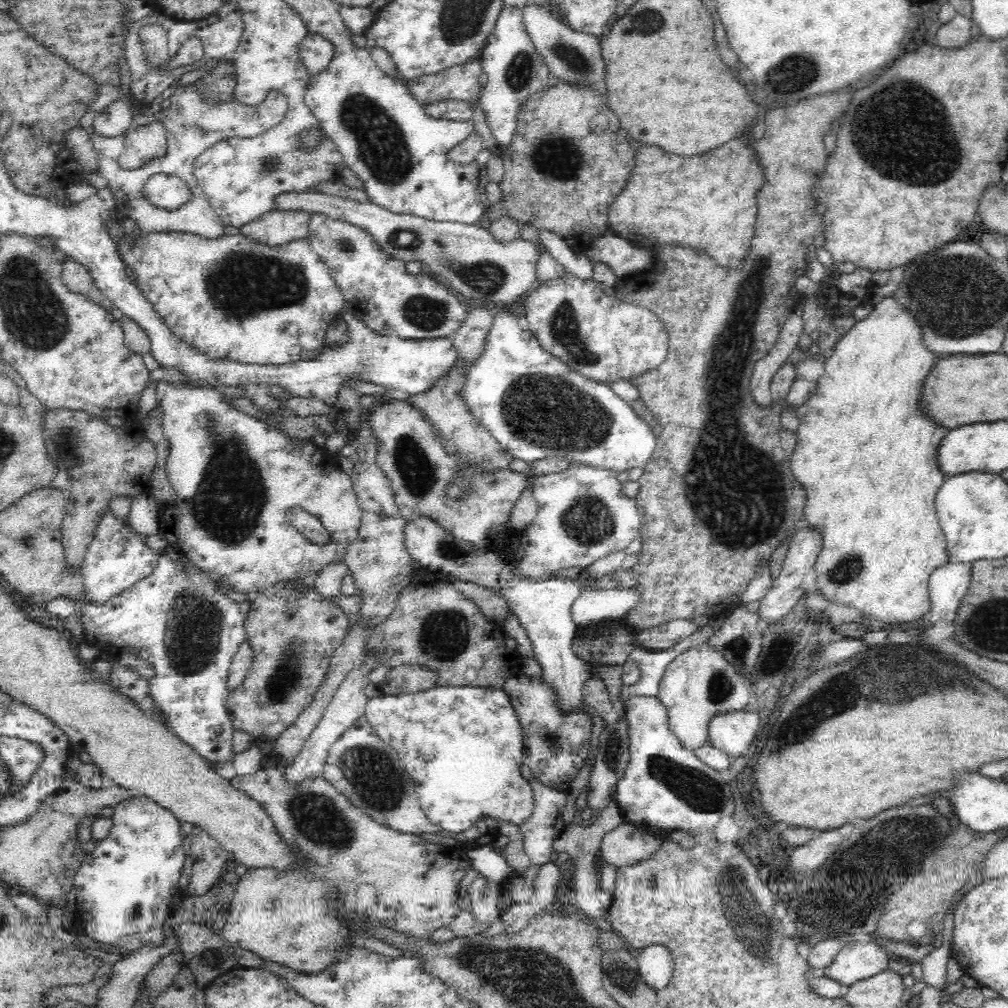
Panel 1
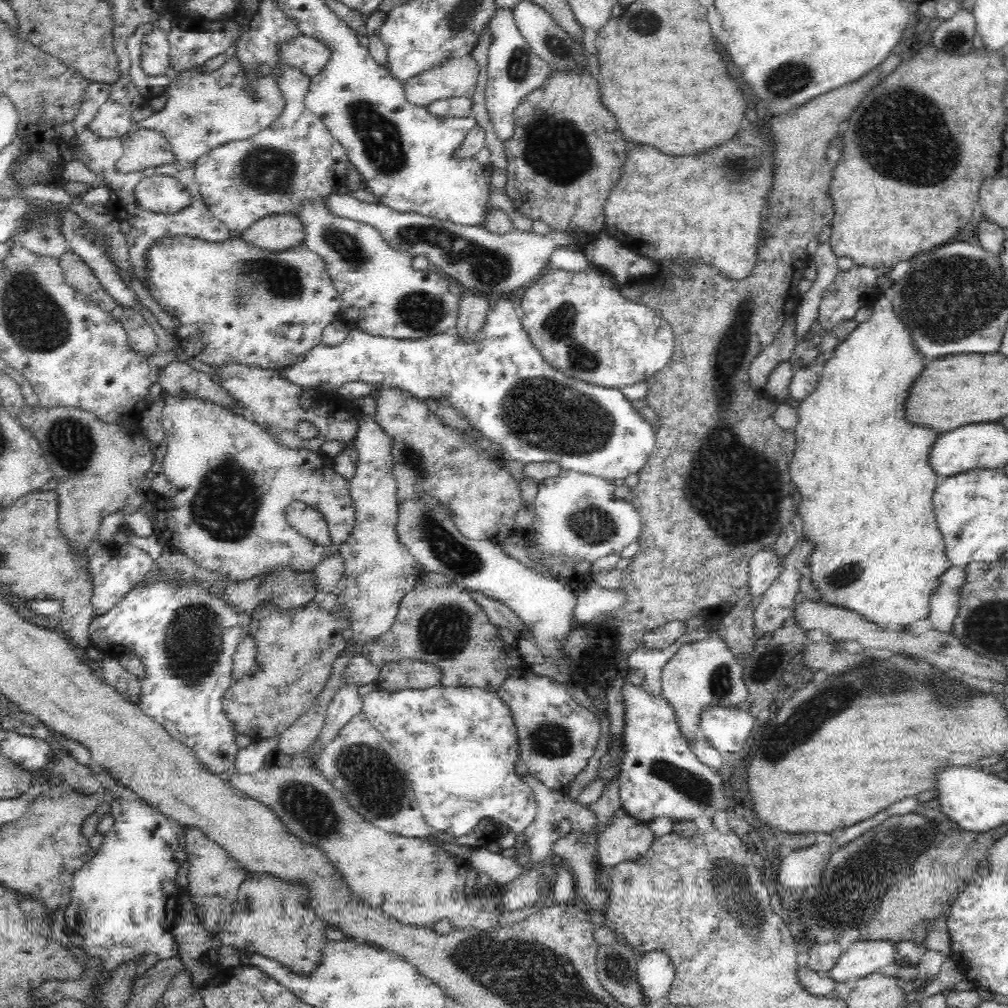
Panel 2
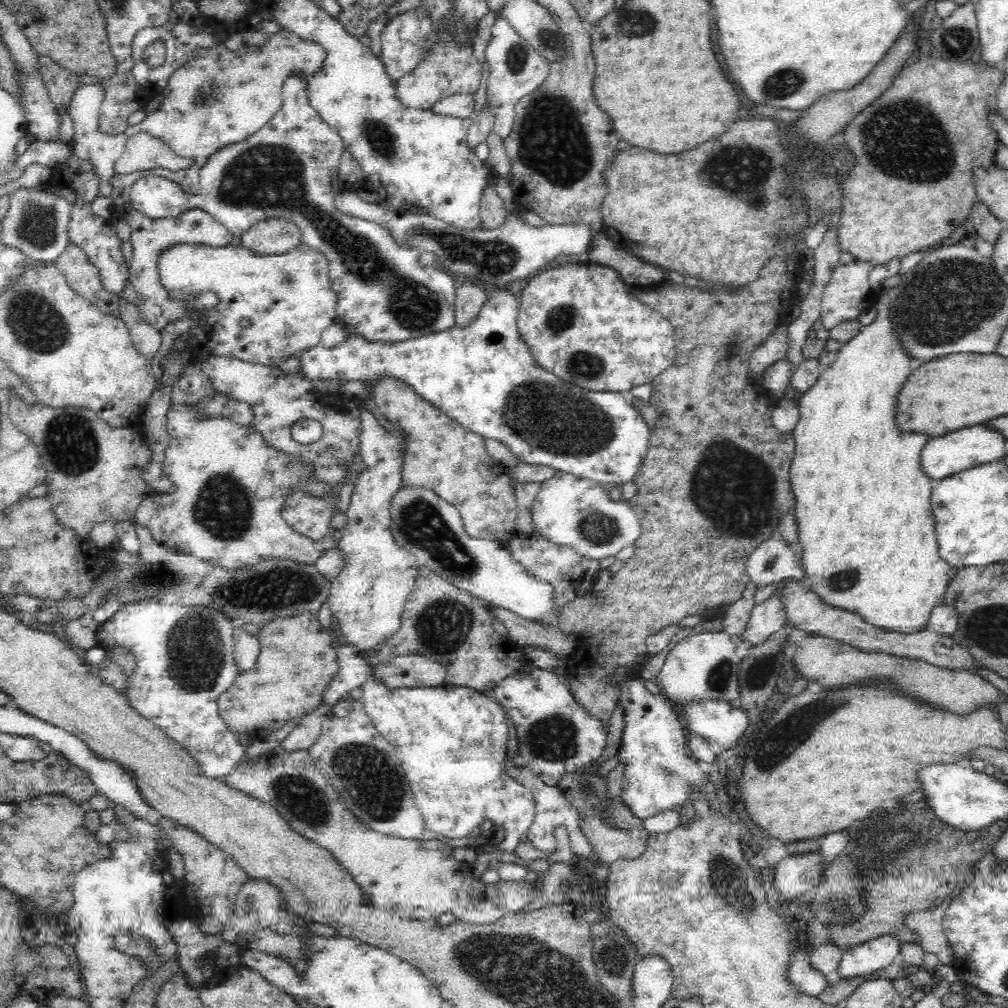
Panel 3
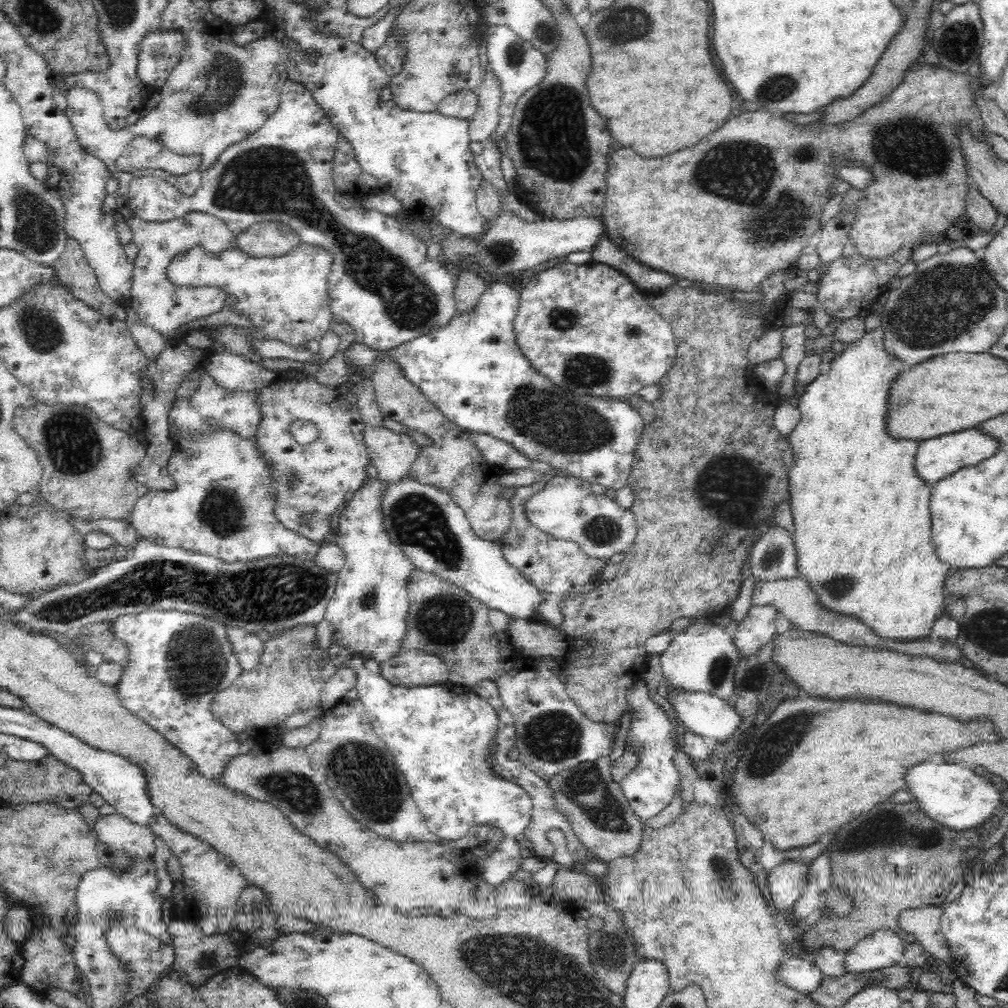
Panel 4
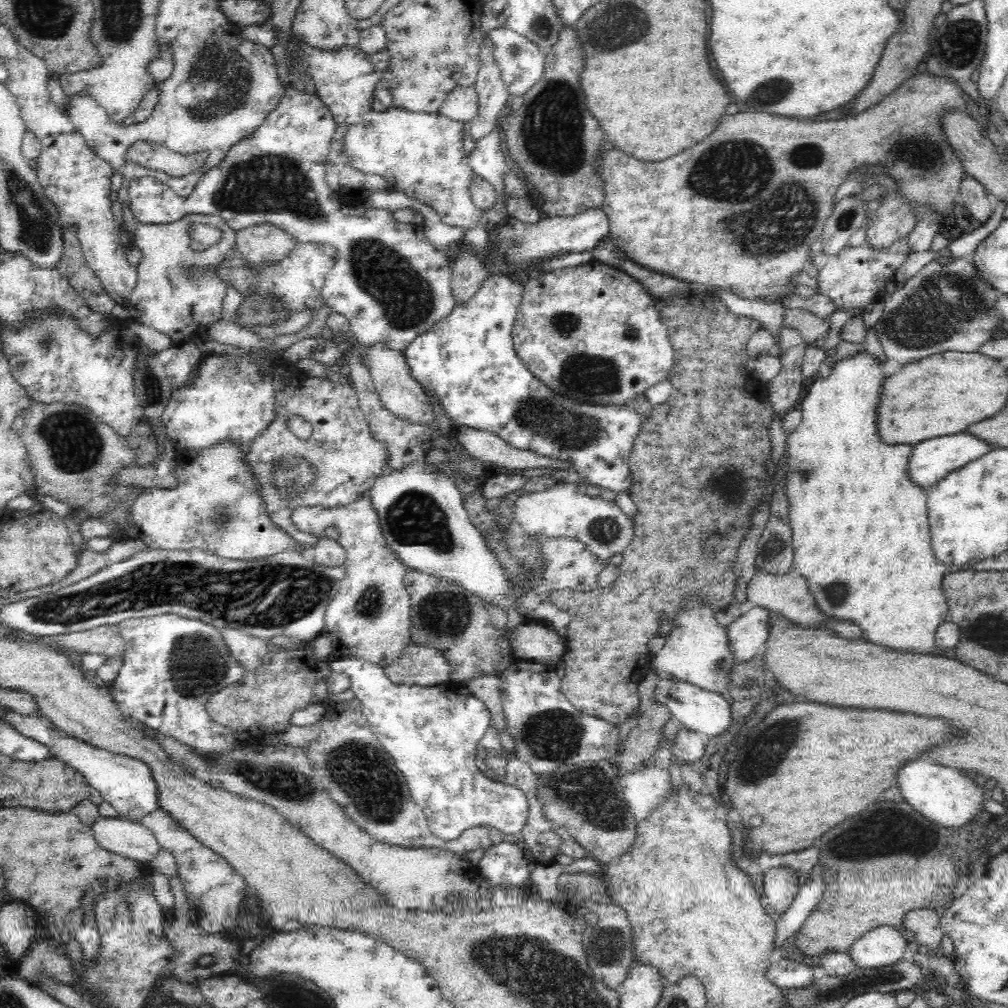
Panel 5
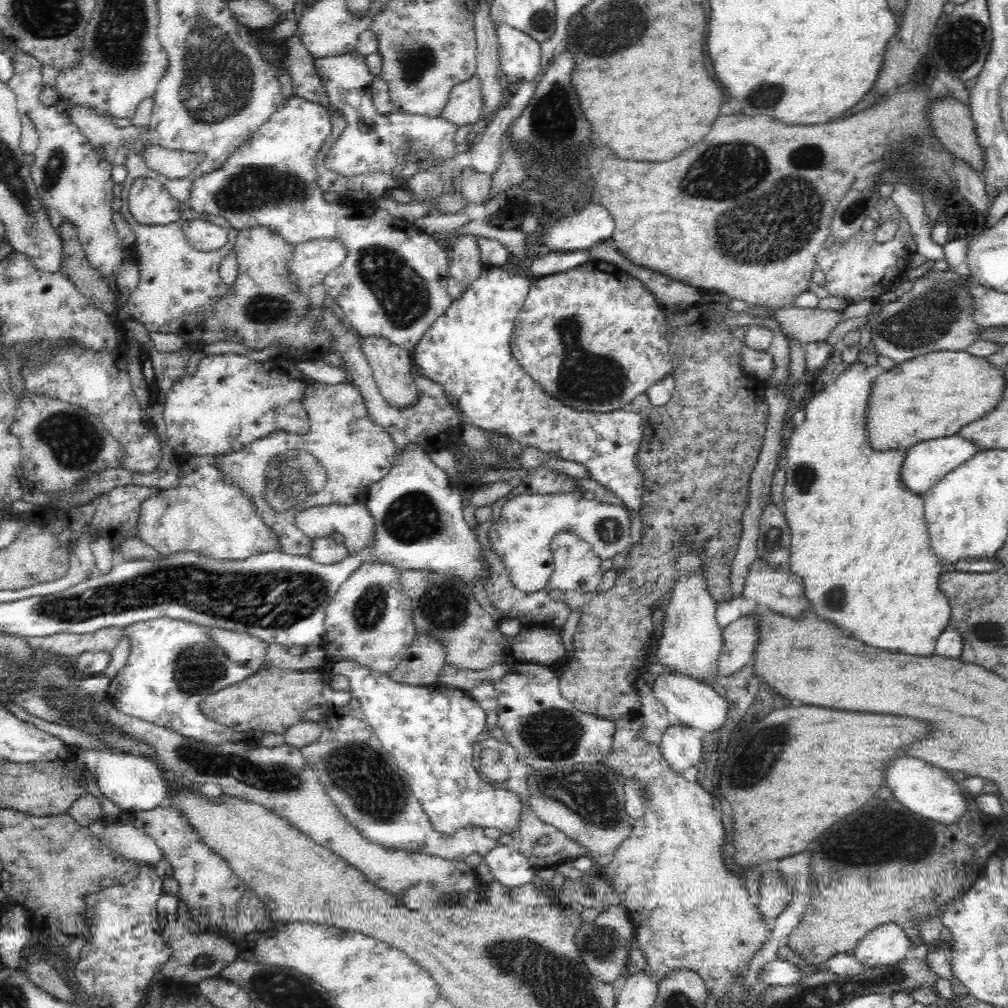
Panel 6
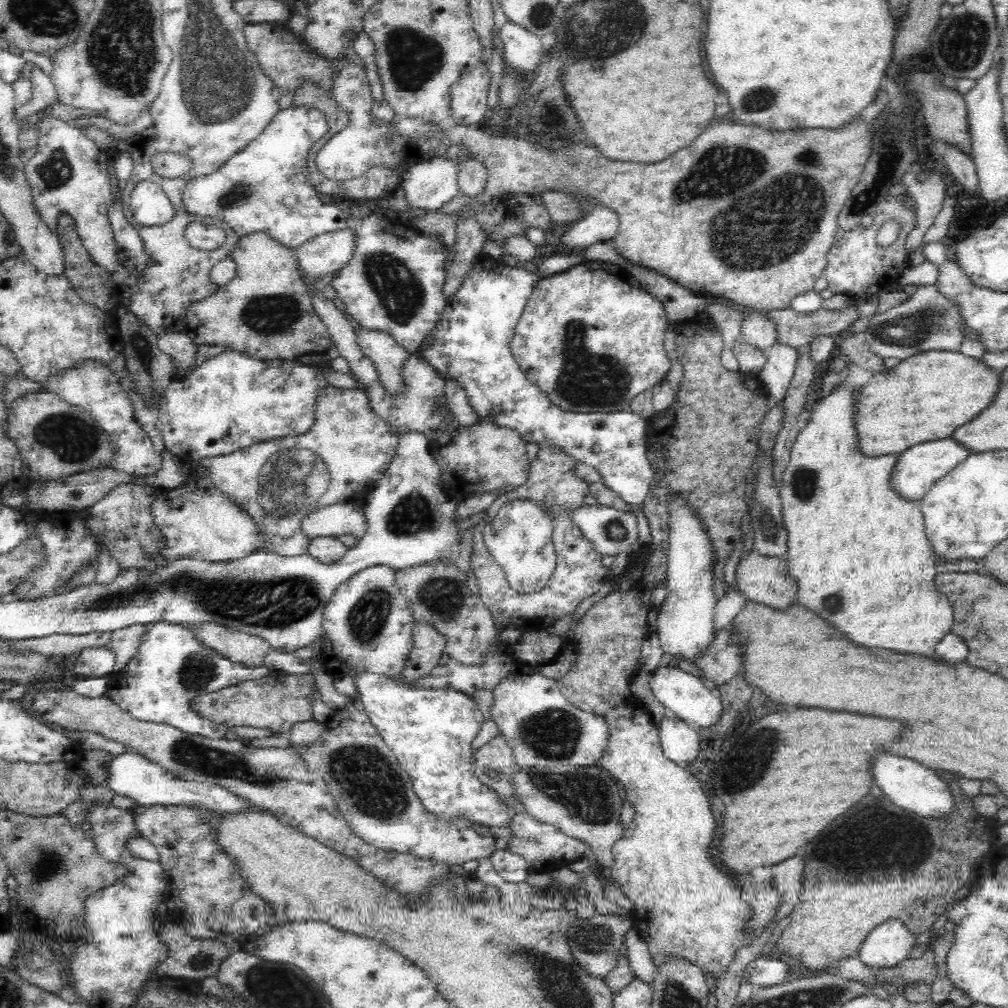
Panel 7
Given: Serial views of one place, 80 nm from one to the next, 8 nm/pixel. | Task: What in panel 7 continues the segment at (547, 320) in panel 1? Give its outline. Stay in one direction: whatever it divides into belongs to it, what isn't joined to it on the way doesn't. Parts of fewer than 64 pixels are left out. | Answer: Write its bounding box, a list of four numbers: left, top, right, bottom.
[511,261,670,412]

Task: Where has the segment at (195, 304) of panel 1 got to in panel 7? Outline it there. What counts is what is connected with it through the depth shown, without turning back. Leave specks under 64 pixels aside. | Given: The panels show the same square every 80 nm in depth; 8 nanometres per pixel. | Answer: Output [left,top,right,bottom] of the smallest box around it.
[294,227,359,283]

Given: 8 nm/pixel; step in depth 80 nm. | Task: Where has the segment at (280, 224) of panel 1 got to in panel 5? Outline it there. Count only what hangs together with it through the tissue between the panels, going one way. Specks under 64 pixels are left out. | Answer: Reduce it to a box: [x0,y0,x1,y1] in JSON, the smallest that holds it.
[235,224,297,269]

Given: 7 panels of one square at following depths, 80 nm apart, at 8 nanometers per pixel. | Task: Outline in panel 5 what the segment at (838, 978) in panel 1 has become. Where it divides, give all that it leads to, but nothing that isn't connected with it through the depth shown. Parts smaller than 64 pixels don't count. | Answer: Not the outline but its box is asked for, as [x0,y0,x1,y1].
[849,925,908,968]

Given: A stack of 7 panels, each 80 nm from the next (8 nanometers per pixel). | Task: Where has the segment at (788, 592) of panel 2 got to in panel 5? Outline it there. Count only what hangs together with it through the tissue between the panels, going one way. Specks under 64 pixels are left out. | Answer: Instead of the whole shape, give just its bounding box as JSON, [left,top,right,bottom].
[725,606,768,668]

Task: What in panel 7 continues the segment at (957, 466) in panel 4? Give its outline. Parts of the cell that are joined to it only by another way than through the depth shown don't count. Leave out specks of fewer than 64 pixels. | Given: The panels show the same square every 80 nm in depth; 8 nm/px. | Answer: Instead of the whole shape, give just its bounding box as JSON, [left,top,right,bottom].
[888,437,969,503]

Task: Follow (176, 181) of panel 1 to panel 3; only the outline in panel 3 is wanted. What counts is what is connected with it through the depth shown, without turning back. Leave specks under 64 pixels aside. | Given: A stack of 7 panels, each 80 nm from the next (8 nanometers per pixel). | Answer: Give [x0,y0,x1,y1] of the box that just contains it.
[130,74,457,345]

